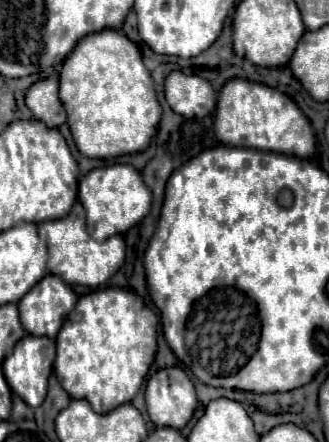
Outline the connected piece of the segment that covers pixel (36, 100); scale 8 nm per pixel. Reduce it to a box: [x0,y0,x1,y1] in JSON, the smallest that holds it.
[25,77,67,127]

